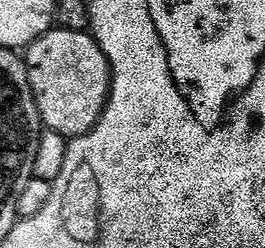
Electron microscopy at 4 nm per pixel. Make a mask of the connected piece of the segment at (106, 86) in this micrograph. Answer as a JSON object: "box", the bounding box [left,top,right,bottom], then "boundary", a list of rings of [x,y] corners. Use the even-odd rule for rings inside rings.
{"box":[25,28,111,140],"boundary":[[[52,28],[25,50],[29,84],[46,129],[68,140],[90,134],[111,94],[111,65],[90,33]]]}

